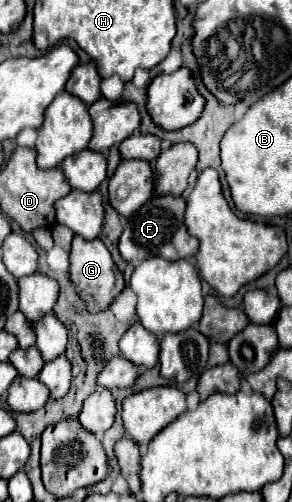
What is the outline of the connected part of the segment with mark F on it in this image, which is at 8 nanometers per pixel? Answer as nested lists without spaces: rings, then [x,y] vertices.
[[[157,196],[147,200],[137,212],[133,212],[123,228],[119,238],[119,252],[123,260],[131,264],[139,264],[151,256],[161,256],[165,260],[191,260],[199,248],[199,240],[195,240],[187,228],[183,228],[183,212],[187,202],[181,196]]]

